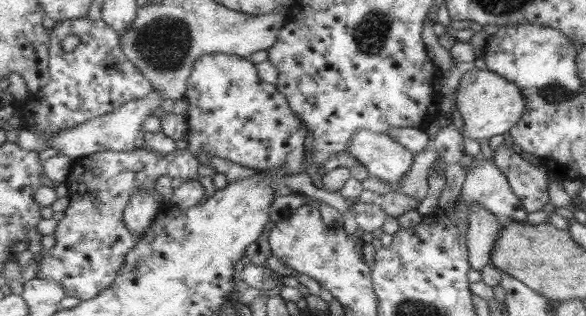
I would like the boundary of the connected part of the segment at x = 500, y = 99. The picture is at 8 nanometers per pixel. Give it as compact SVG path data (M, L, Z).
M475 69L465 73L457 89L457 97L458 109L466 122L466 127L461 130L462 134L465 138L475 140L503 136L504 133L511 132L528 111L528 100L521 86L489 69Z

